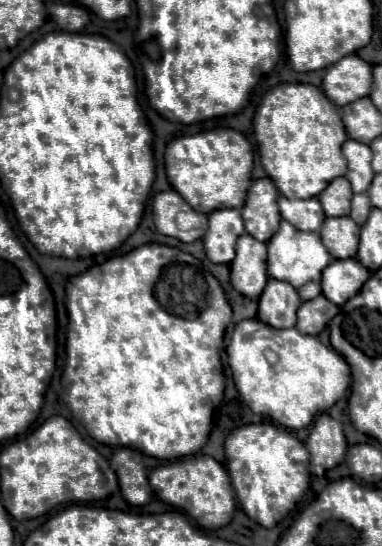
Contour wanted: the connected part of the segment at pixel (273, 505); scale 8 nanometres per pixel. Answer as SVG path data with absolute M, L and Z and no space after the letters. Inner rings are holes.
M272 422L246 424L226 438L226 470L242 510L264 528L274 528L300 502L310 484L308 450L286 428Z

